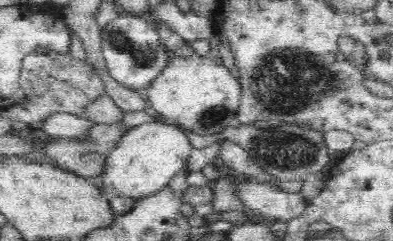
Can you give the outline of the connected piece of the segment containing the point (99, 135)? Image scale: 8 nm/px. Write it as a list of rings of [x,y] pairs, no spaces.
[[[123,122],[116,124],[92,124],[92,128],[86,134],[86,140],[70,140],[61,136],[49,137],[41,151],[46,156],[46,162],[70,171],[75,175],[86,177],[92,181],[98,178],[103,171],[107,154],[117,145],[117,142],[126,134],[128,127]]]

